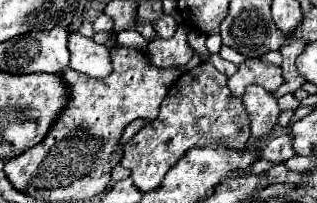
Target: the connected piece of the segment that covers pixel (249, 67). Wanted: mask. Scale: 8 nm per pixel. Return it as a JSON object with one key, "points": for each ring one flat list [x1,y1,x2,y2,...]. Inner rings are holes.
{"points":[[258,58,258,60,246,60,244,64,240,64,238,72,228,78,228,88,234,98,242,98,246,88,252,84,264,86,264,90,268,92,276,92,278,86,282,86,282,82,284,82,284,76,280,66,266,64]]}

